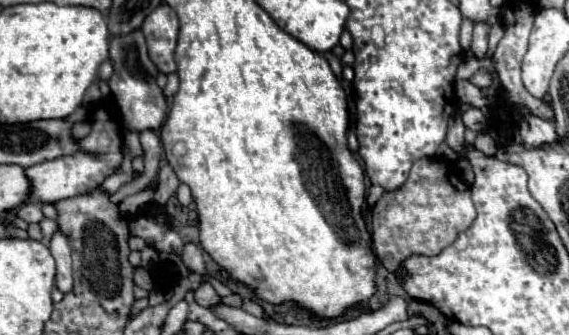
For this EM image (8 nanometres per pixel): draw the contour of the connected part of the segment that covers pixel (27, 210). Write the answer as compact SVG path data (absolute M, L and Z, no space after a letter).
M26 204L26 206L22 206L20 212L18 212L18 216L24 222L28 222L28 224L38 224L38 222L44 220L44 212L40 210L38 204Z

